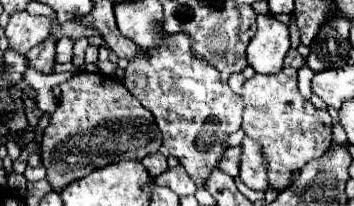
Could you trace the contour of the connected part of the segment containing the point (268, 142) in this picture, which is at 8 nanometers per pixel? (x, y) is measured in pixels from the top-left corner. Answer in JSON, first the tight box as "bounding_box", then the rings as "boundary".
{"bounding_box":[240,49,332,189],"boundary":[[[290,49],[280,73],[266,75],[260,87],[258,87],[258,75],[254,75],[244,83],[240,93],[244,101],[242,129],[250,139],[258,141],[264,147],[264,153],[268,159],[268,179],[270,179],[270,185],[278,189],[286,189],[292,177],[292,171],[302,169],[312,159],[318,159],[320,155],[324,155],[332,141],[332,119],[328,111],[316,109],[298,91],[296,73],[302,65],[306,65],[306,59],[300,57],[296,49]]]}

